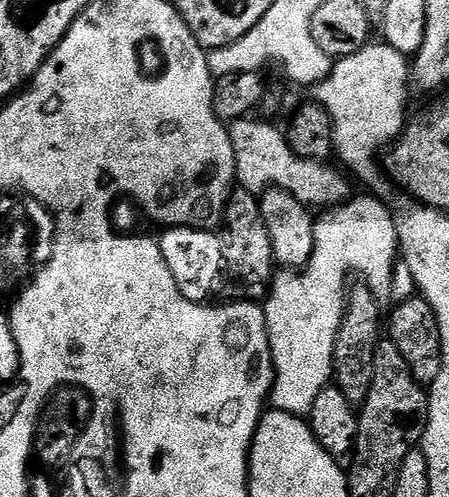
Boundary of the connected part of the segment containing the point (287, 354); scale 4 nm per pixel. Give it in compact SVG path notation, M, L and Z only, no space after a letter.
M364 193L356 199L350 198L337 206L322 210L316 216L313 229L315 231L315 247L311 253L311 261L304 269L281 269L274 274L269 296L263 300L265 324L269 334L269 348L273 358L273 390L271 403L280 411L307 413L311 405L315 405L315 397L330 386L333 379L333 350L341 322L345 316L345 300L347 286L345 278L354 271L362 275L364 286L378 297L388 296L391 289L393 265L398 262L397 220L392 210L384 207L380 198Z

